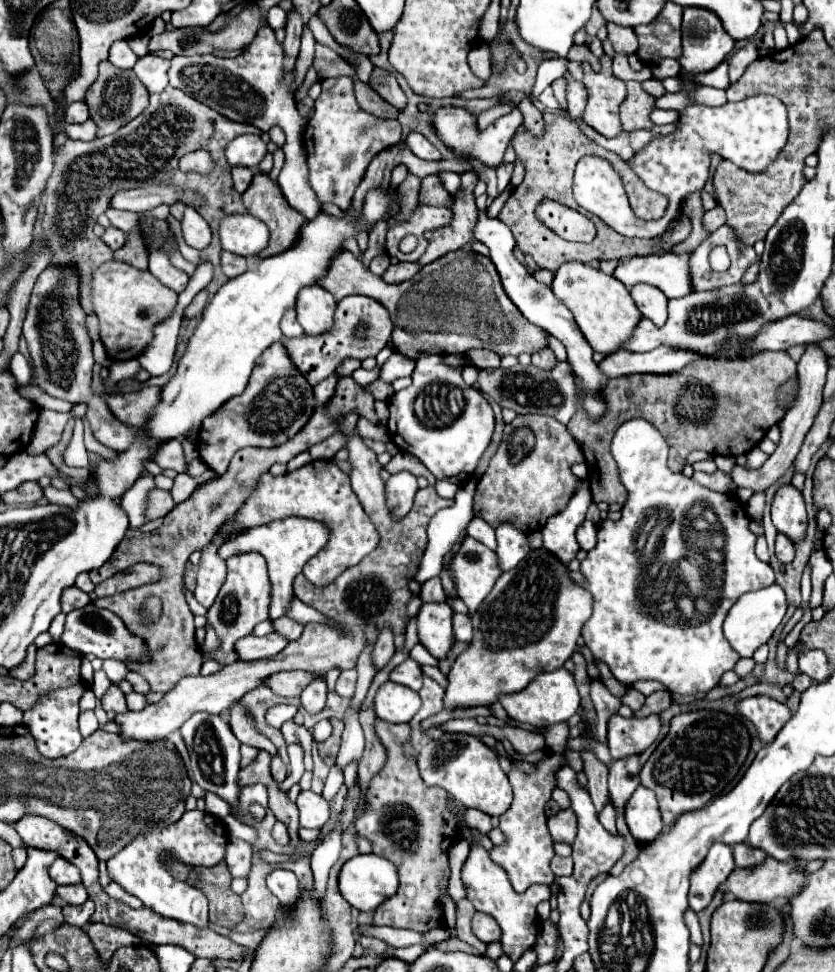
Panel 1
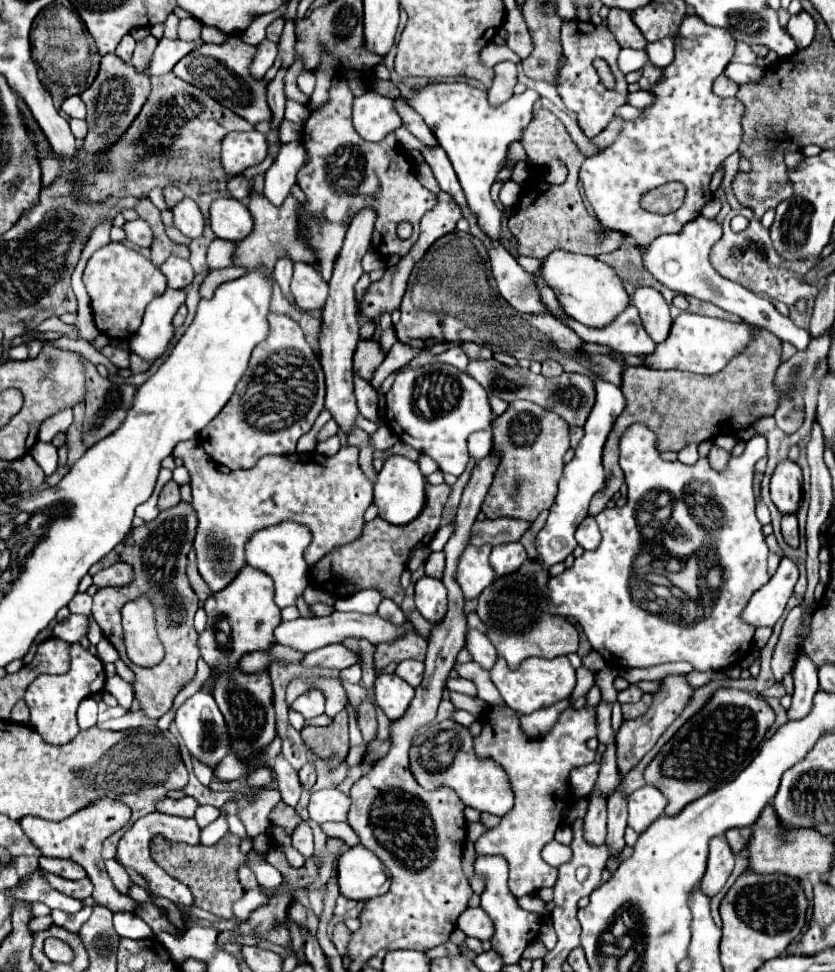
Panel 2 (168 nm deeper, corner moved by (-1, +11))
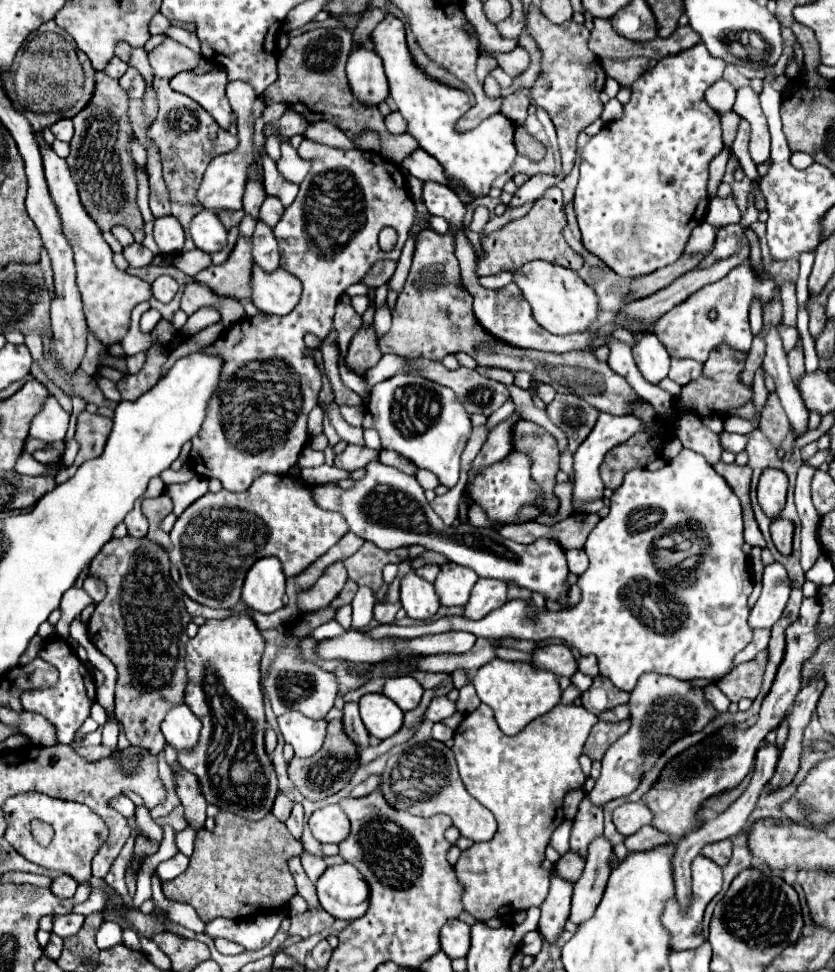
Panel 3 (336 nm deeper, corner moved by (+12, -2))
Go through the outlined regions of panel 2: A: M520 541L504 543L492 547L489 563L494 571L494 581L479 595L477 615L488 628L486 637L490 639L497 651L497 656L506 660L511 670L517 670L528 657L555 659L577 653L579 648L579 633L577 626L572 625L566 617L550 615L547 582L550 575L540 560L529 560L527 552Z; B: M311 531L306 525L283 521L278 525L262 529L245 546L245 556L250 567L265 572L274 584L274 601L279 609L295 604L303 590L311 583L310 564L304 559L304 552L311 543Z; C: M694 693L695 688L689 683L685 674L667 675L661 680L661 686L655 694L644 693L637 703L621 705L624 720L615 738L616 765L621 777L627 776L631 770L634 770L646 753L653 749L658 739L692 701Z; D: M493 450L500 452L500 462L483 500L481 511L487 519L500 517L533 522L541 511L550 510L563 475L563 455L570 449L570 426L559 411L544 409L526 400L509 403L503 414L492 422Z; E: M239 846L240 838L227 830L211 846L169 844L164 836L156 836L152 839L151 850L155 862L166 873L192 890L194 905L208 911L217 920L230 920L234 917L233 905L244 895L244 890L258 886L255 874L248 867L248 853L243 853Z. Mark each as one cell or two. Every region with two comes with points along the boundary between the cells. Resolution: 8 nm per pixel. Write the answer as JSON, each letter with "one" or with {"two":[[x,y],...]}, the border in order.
{"A":{"two":[[527,558],[511,574],[505,574],[494,580]]},"B":"one","C":{"two":[[654,694],[648,708],[642,715],[624,720]]},"D":"one","E":{"two":[[247,866],[243,865],[237,870],[240,884],[244,889]]}}

